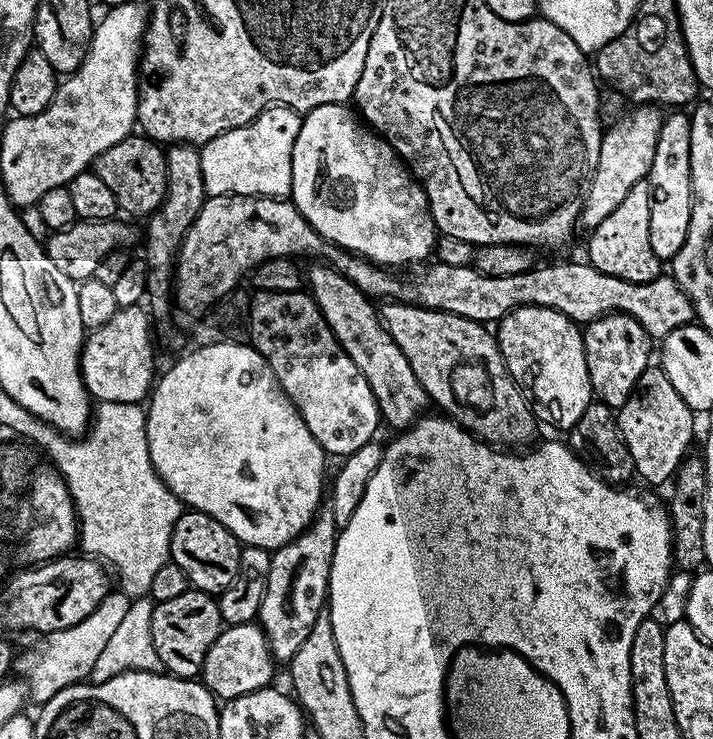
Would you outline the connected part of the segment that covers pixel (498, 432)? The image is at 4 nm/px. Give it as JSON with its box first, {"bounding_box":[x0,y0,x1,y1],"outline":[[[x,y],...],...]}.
{"bounding_box":[378,300,538,446],"outline":[[[401,300],[381,303],[378,311],[390,338],[406,354],[414,378],[422,382],[429,401],[437,404],[447,419],[455,420],[476,439],[493,446],[528,446],[537,439],[538,421],[533,405],[508,373],[495,335],[487,332],[481,321],[404,304]]]}

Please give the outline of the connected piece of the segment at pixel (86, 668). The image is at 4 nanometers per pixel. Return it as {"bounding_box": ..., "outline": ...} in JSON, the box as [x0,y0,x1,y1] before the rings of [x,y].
{"bounding_box":[26,591,133,694],"outline":[[[109,591],[108,596],[99,603],[97,610],[87,615],[76,626],[68,627],[64,631],[49,633],[45,637],[46,644],[40,658],[32,657],[26,666],[29,687],[32,686],[36,692],[51,694],[89,679],[95,662],[115,633],[119,623],[122,622],[132,601],[133,599],[122,591]]]}

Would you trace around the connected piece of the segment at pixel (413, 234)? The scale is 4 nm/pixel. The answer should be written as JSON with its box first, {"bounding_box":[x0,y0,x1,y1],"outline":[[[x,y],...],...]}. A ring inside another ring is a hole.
{"bounding_box":[290,104,438,266],"outline":[[[323,104],[317,108],[312,108],[301,119],[298,138],[294,142],[294,154],[292,155],[292,194],[290,199],[296,205],[296,209],[306,218],[306,222],[310,222],[310,226],[323,240],[327,240],[328,243],[334,244],[338,248],[345,248],[347,252],[354,252],[357,256],[365,256],[373,264],[381,266],[416,266],[427,261],[433,255],[436,247],[438,233],[436,224],[432,220],[432,211],[428,209],[428,199],[423,186],[420,185],[415,176],[409,173],[407,164],[384,141],[383,136],[373,132],[351,107],[342,104]]]}

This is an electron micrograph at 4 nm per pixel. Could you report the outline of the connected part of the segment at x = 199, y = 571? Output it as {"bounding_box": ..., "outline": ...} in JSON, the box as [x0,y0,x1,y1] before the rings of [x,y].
{"bounding_box":[168,510,241,594],"outline":[[[184,510],[172,531],[168,555],[171,563],[182,566],[193,589],[219,594],[230,587],[238,574],[241,547],[236,535],[226,530],[226,526],[222,526],[222,522],[215,520],[209,512]]]}

